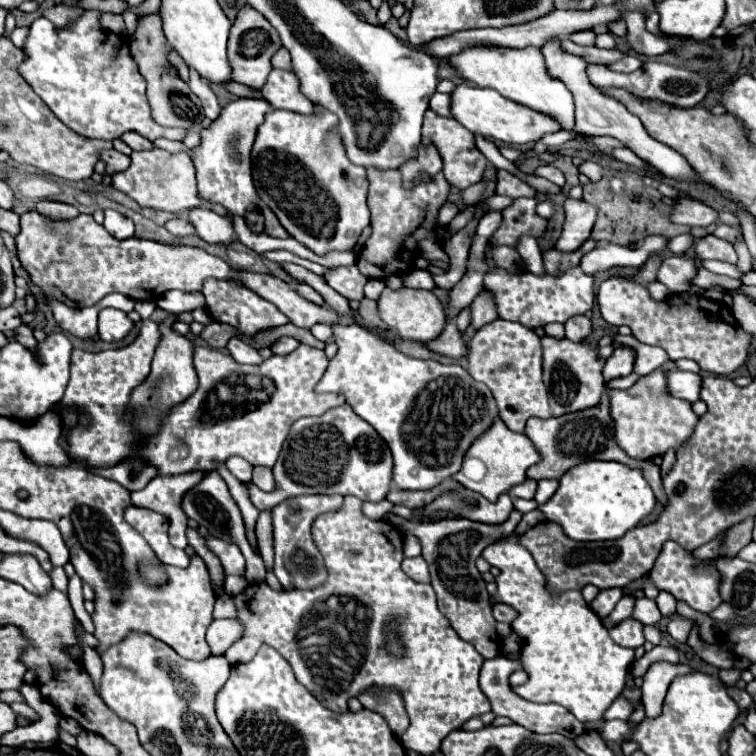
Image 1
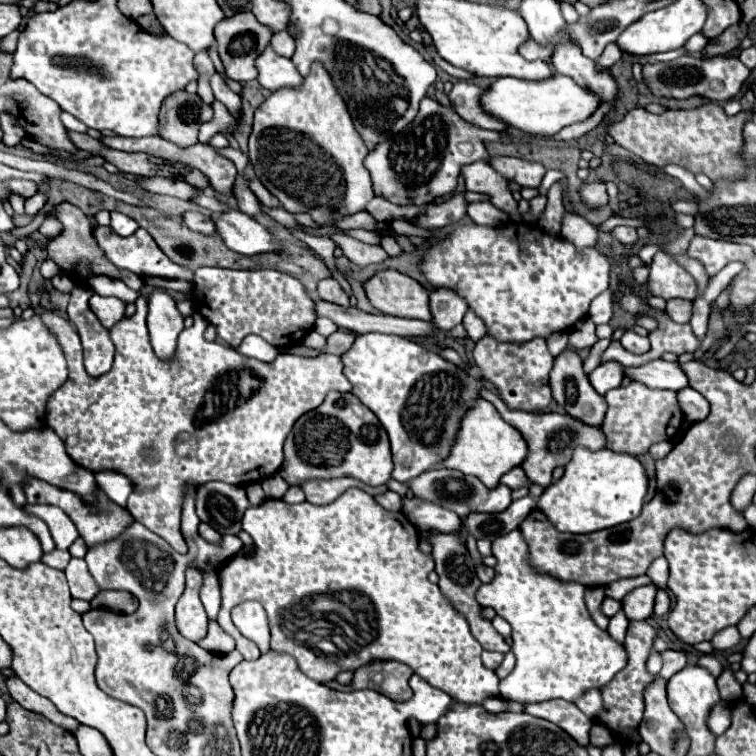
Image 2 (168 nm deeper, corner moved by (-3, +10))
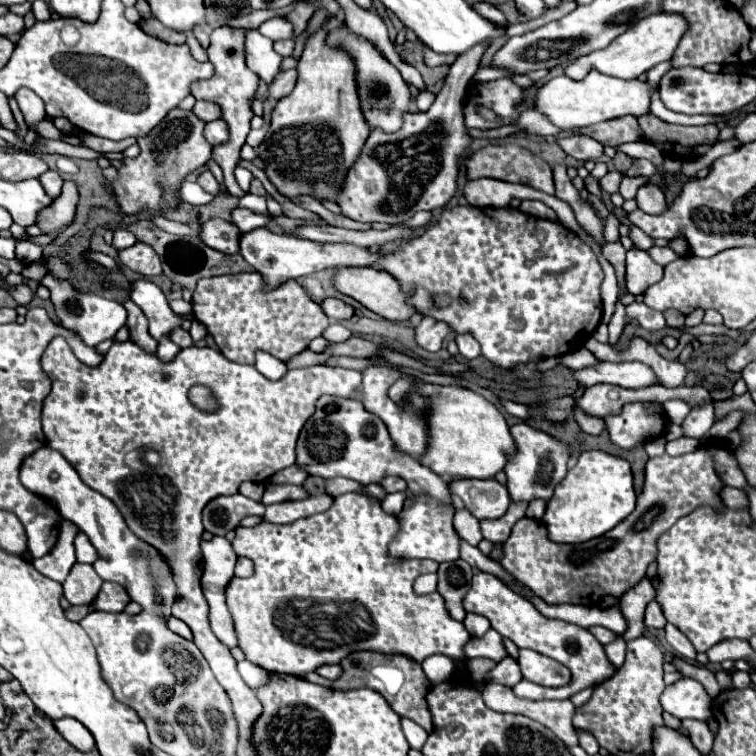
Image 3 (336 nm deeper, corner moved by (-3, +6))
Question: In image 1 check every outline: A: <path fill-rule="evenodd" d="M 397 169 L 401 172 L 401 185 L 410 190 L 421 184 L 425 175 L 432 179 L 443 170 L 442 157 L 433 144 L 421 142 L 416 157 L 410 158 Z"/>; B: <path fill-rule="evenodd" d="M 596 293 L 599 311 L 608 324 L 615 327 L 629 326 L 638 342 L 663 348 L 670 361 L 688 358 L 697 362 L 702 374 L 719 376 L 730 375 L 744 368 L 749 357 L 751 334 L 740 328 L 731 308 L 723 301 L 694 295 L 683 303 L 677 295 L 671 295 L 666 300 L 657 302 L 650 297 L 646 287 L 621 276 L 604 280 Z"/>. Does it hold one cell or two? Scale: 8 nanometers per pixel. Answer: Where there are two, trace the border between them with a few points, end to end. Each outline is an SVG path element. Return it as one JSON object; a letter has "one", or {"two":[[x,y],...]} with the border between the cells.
{"A":"one","B":"one"}

